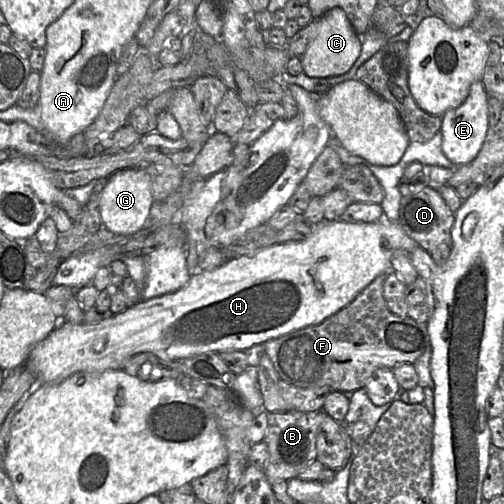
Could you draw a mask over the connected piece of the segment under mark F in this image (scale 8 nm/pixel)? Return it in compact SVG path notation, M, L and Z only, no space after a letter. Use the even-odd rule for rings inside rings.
M380 275L376 277L349 305L341 309L336 314L325 319L323 322L317 325L308 326L283 336L273 338L263 343L265 345L266 353L269 355L280 379L285 382L301 388L310 387L322 387L328 386L334 391L339 392L354 392L358 389L364 388L367 380L370 376L379 368L393 369L400 364L410 363L414 364L416 360L425 352L426 347L430 344L430 337L428 332L428 325L425 323L418 323L410 317L401 318L393 314L387 307L386 301L383 295L383 286L387 275Z

